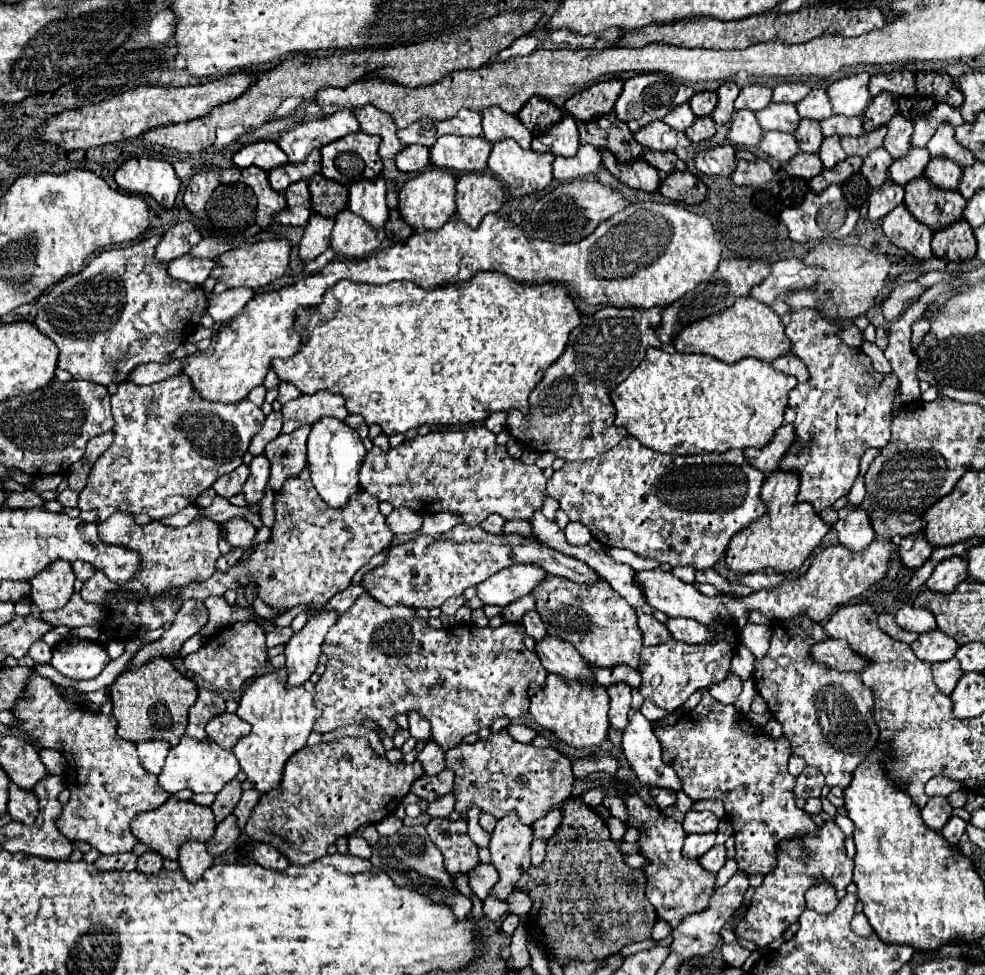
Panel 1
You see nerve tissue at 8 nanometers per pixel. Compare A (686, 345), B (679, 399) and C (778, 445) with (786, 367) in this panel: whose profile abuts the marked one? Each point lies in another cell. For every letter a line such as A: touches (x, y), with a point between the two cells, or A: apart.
A: touches (779, 356)
B: touches (784, 372)
C: apart

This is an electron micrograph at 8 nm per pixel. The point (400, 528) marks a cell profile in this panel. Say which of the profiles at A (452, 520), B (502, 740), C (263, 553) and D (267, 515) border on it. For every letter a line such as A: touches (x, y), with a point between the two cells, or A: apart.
A: touches (421, 524)
B: apart
C: touches (389, 525)
D: apart

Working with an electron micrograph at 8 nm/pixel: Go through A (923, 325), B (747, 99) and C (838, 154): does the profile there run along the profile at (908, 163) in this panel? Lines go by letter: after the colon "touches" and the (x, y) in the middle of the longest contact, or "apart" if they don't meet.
A: apart
B: apart
C: apart

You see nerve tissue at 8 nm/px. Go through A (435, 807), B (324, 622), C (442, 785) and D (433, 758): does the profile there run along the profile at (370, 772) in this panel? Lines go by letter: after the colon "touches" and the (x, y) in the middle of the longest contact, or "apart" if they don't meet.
A: apart
B: apart
C: touches (415, 780)
D: touches (421, 765)

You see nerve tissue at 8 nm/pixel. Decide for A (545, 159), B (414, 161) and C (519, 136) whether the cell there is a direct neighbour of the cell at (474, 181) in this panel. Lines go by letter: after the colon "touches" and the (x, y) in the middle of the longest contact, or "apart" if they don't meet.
A: touches (500, 181)
B: apart
C: apart

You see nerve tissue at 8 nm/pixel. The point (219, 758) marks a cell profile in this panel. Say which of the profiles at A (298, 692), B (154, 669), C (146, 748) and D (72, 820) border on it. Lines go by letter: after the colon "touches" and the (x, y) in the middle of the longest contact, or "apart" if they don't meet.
A: touches (237, 759)
B: touches (178, 742)
C: touches (164, 761)
D: touches (161, 786)

